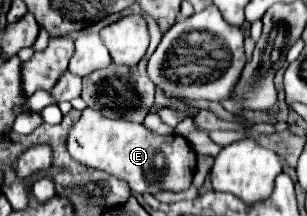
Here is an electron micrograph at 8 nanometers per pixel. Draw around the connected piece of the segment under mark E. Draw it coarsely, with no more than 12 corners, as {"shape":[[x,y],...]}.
{"shape":[[85,108],[73,160],[137,194],[187,190],[195,152],[183,136]]}

